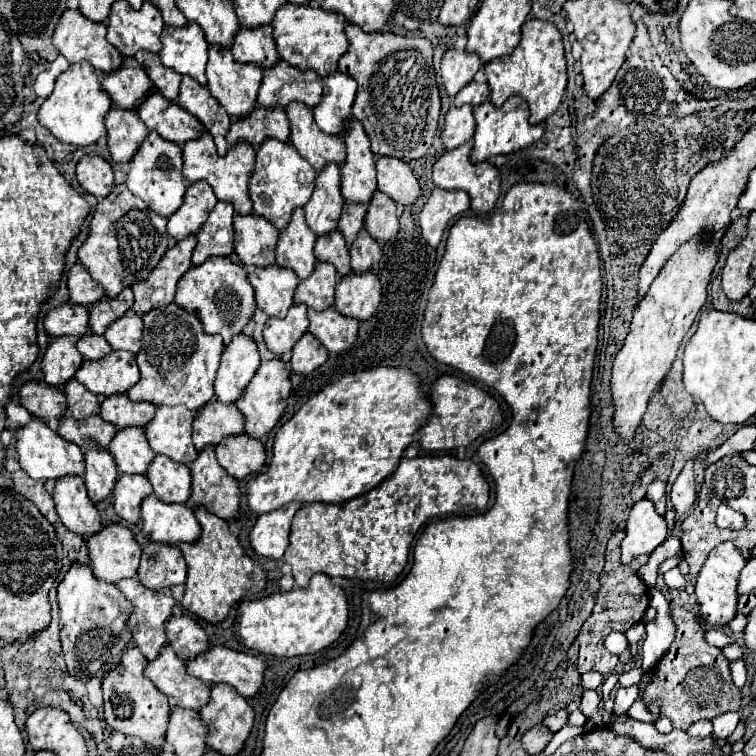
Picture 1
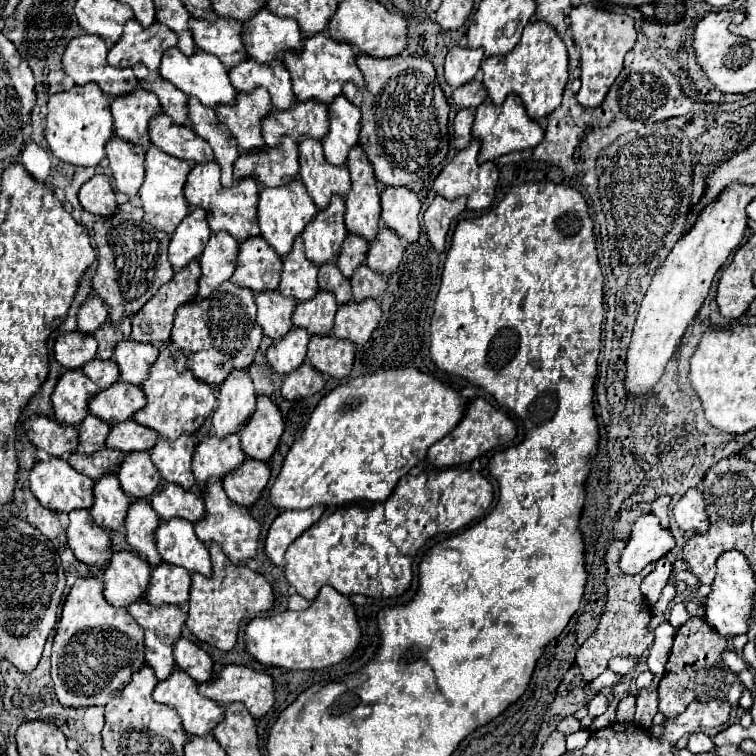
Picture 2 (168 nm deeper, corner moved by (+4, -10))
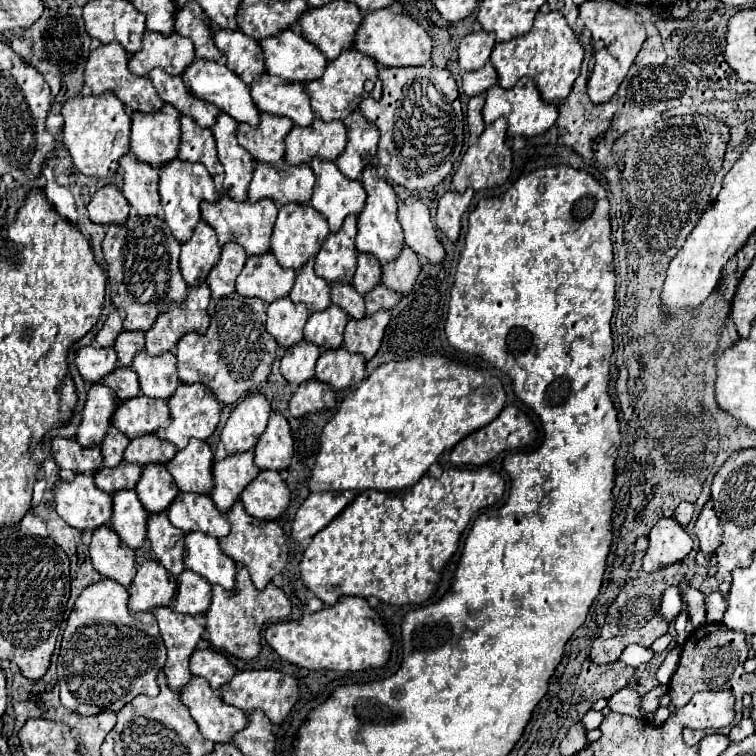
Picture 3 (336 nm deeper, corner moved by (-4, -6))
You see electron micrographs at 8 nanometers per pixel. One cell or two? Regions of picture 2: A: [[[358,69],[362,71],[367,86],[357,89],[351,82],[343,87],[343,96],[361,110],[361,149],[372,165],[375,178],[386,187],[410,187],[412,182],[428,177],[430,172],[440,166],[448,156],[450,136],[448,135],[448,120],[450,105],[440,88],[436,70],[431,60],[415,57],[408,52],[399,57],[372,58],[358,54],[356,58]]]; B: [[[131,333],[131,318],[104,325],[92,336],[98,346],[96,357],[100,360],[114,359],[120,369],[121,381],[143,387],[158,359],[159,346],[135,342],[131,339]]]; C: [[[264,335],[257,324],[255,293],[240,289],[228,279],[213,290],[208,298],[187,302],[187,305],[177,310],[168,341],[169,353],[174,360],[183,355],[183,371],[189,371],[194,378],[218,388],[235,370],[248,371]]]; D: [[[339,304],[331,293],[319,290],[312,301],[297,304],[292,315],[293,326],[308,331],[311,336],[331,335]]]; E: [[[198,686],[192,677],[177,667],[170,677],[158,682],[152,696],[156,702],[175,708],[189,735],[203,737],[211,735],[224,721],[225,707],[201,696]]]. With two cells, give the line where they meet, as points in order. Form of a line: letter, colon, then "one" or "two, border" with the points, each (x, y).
A: one
B: two, border (130, 339), (121, 341), (113, 349), (113, 358)
C: one
D: one
E: one

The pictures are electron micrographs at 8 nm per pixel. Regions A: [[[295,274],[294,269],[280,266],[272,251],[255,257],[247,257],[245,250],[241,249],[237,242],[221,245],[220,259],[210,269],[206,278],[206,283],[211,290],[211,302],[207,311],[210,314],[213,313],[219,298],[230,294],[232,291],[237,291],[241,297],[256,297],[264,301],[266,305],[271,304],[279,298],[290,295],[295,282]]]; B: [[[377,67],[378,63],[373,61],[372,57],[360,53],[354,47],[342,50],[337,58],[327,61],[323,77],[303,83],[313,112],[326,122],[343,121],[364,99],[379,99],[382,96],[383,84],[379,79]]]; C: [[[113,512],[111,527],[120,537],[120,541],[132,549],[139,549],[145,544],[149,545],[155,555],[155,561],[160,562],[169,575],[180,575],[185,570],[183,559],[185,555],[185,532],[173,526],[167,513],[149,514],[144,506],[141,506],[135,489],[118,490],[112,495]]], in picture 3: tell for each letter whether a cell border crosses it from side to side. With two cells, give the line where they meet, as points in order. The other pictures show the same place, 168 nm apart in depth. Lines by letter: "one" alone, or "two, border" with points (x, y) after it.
A: two, border (247, 257), (234, 281), (235, 290)
B: one
C: two, border (149, 514), (146, 519), (146, 543)

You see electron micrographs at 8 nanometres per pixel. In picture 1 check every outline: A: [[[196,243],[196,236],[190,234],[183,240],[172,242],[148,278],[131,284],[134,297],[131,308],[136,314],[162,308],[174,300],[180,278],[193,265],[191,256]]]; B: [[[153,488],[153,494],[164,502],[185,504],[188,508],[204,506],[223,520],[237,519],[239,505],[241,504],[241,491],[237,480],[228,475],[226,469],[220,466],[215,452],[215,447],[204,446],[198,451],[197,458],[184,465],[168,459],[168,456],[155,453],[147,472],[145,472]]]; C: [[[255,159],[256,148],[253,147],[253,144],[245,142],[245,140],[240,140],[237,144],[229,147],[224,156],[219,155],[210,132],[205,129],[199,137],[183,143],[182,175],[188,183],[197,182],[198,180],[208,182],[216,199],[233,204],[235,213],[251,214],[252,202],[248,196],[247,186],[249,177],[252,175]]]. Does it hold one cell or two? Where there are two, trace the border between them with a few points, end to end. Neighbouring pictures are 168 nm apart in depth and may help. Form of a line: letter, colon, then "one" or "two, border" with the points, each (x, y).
A: one
B: two, border (188, 465), (190, 491), (185, 503)
C: one

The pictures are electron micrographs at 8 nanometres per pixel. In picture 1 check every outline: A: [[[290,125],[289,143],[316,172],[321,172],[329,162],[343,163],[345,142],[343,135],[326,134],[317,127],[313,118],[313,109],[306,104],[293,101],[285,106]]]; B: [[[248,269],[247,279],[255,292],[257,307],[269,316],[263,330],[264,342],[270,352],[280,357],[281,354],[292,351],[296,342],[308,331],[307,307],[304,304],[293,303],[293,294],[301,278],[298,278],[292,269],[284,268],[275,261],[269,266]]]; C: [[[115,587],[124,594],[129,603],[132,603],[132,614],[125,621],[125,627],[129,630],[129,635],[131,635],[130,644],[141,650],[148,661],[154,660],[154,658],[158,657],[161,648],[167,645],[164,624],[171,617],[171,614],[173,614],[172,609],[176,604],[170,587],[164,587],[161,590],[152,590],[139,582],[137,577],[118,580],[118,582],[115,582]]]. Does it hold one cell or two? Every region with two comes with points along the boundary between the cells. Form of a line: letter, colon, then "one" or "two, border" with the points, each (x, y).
A: one
B: two, border (293, 303), (283, 317), (269, 317)
C: one

